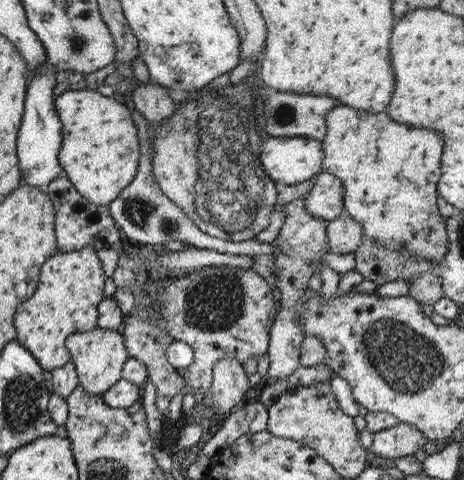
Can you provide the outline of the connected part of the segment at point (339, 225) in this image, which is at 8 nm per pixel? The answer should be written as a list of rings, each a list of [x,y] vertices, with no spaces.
[[[344,215],[326,224],[327,250],[331,254],[350,254],[363,242],[361,228]]]

